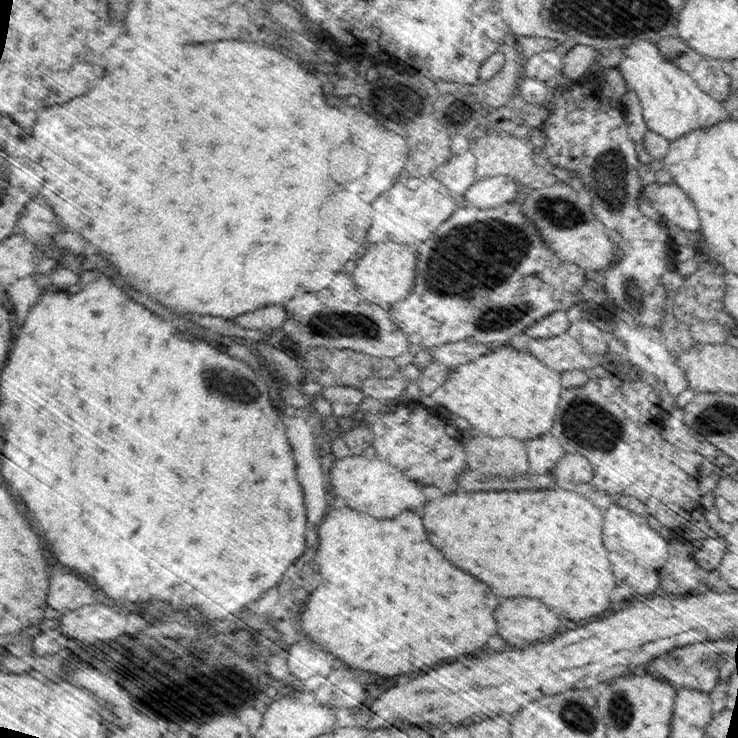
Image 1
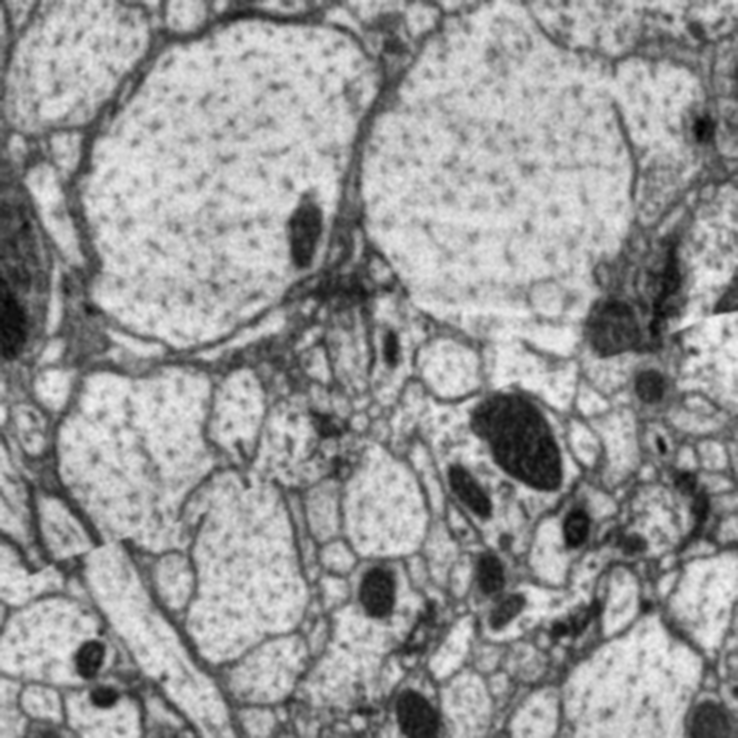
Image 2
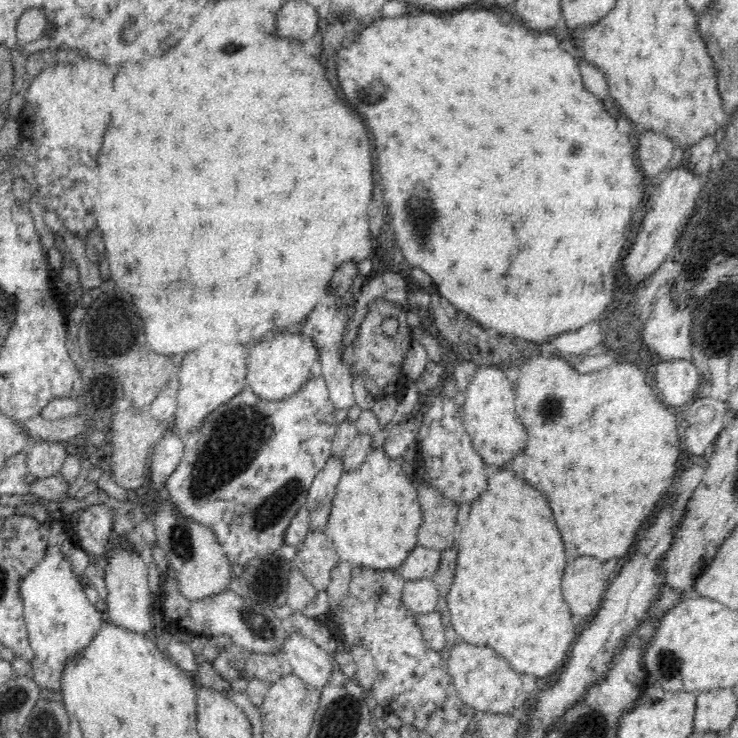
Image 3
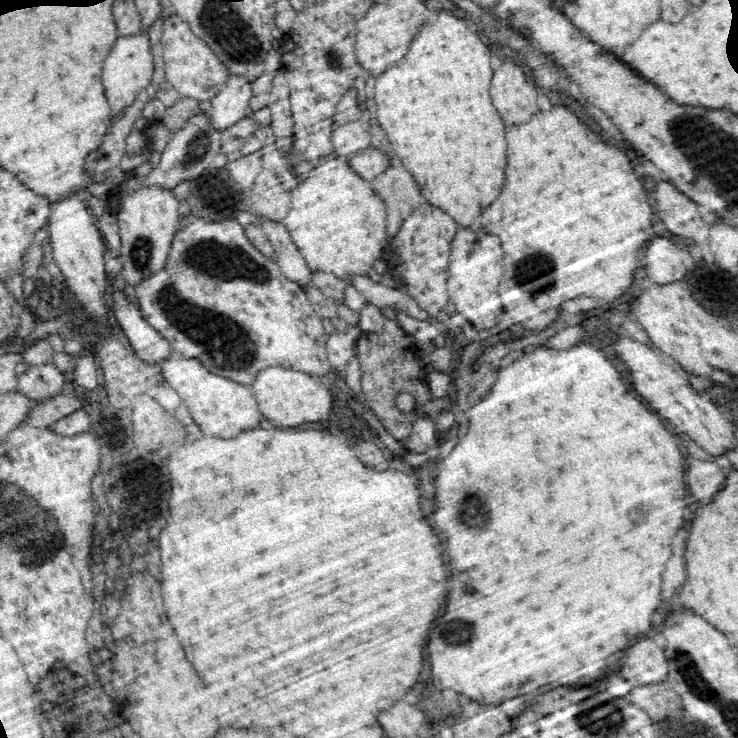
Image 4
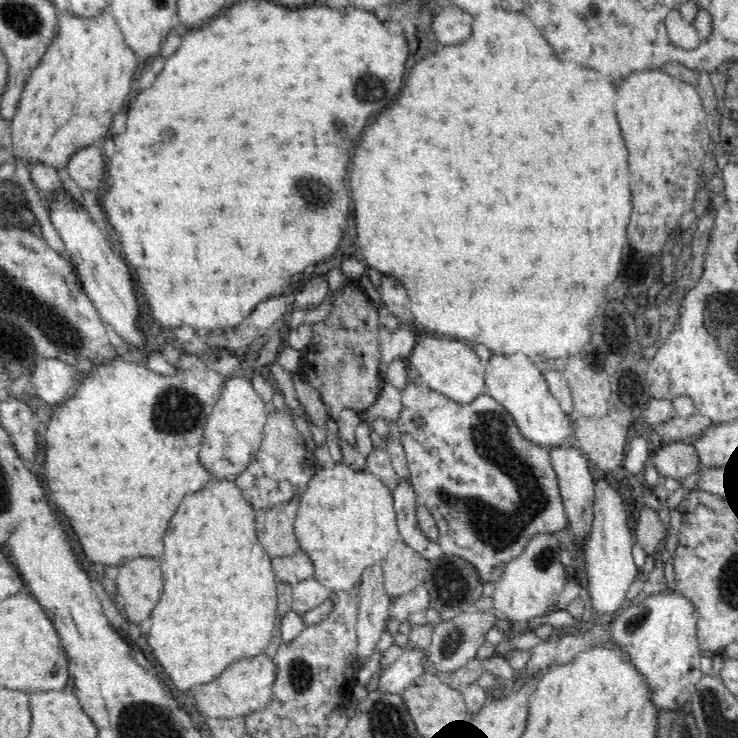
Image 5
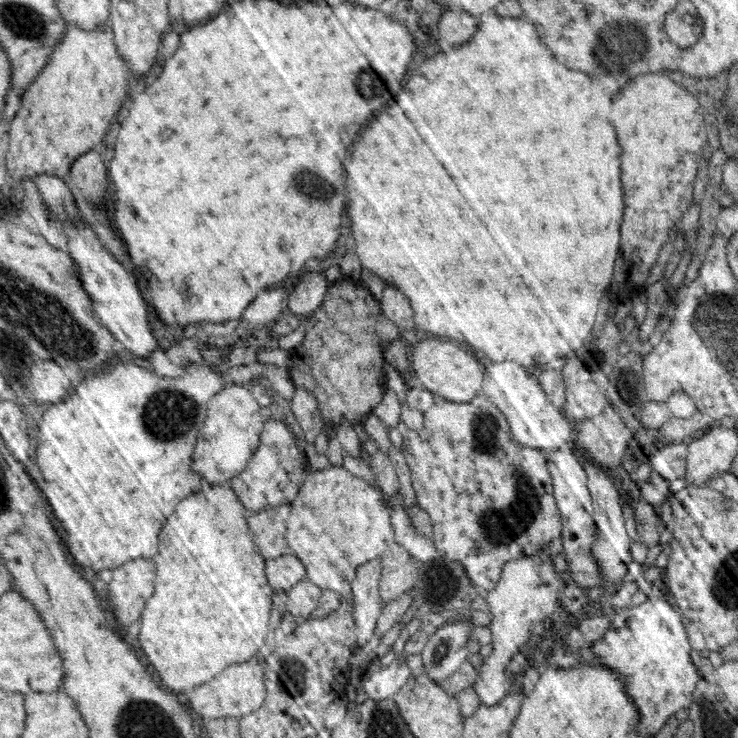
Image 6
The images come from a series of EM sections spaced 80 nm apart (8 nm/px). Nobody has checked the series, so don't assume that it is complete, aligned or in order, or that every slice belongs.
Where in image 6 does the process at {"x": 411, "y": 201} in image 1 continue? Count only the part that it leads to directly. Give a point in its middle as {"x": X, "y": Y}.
{"x": 535, "y": 422}

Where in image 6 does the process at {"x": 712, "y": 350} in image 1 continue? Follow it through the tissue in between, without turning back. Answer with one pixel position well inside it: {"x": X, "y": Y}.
{"x": 435, "y": 718}

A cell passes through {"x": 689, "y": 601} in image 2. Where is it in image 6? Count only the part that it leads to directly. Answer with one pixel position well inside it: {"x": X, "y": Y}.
{"x": 648, "y": 643}

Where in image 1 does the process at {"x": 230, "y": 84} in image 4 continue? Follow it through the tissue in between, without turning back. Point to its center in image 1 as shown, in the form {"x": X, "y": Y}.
{"x": 644, "y": 347}

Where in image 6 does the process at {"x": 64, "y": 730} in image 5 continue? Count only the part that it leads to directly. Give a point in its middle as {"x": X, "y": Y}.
{"x": 53, "y": 725}

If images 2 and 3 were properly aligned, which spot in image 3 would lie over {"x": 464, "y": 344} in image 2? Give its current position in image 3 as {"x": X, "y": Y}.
{"x": 260, "y": 340}

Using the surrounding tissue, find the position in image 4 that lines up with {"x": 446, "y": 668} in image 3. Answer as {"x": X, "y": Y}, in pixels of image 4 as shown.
{"x": 350, "y": 60}

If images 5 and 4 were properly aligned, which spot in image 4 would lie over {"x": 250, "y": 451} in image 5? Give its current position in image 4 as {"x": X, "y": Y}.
{"x": 457, "y": 254}

